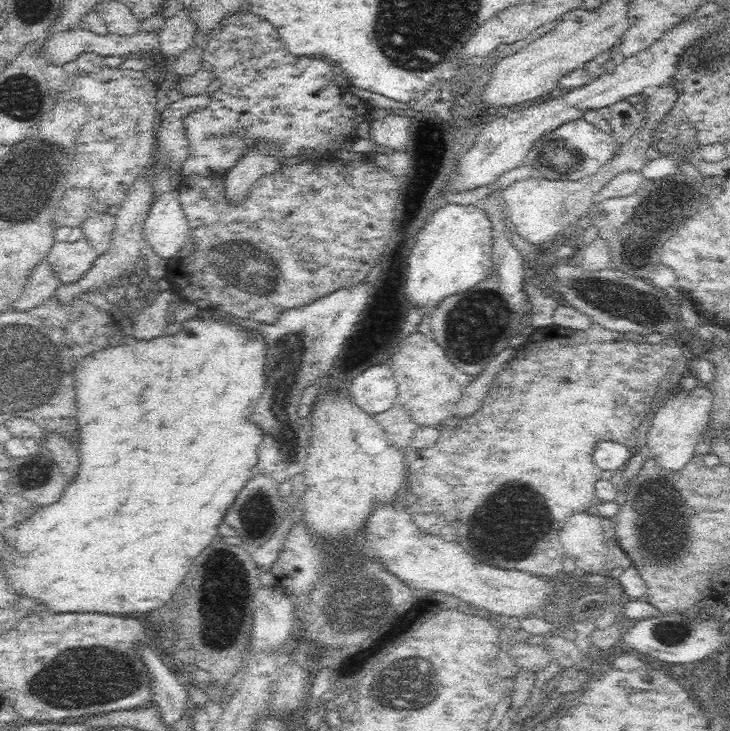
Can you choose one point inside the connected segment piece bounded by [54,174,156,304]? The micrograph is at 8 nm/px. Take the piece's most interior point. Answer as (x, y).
(122, 255)

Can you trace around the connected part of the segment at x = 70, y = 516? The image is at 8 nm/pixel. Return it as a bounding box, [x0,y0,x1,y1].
[1,316,267,614]

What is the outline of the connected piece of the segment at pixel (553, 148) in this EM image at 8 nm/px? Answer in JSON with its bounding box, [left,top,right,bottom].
[525,118,614,181]

